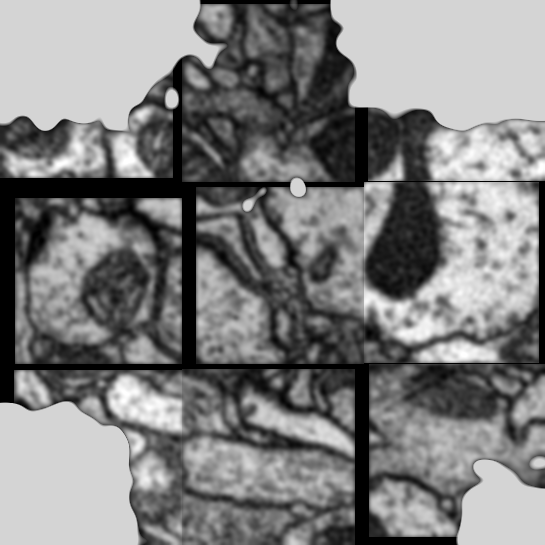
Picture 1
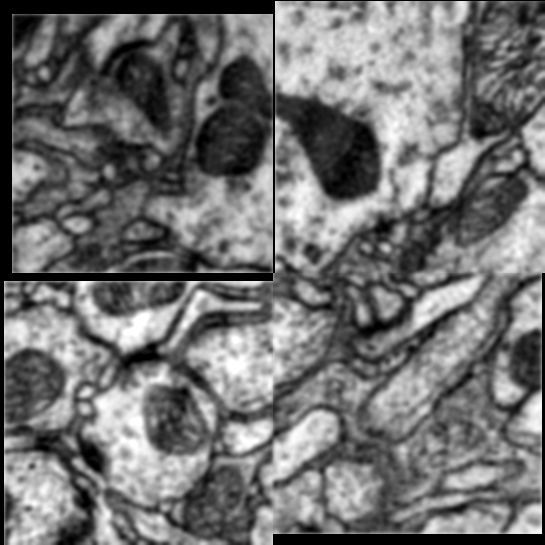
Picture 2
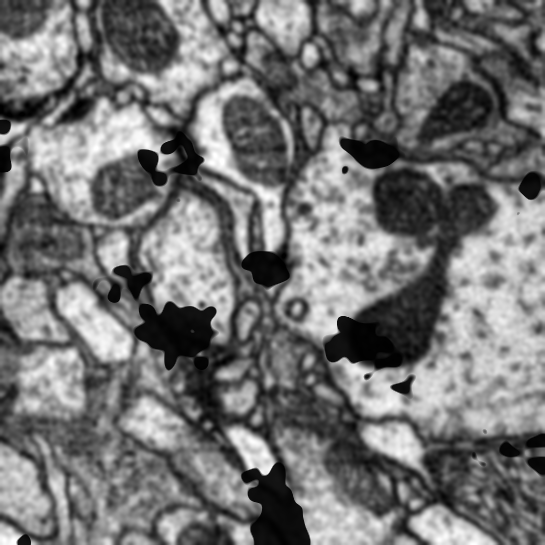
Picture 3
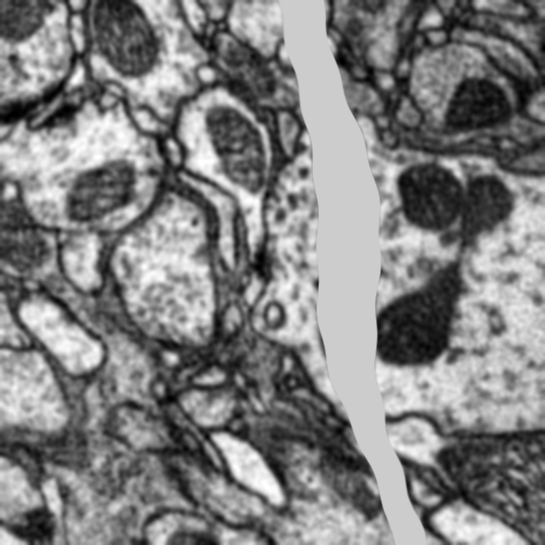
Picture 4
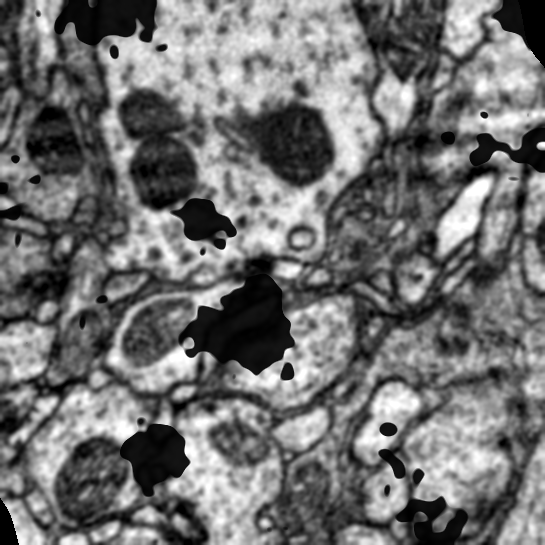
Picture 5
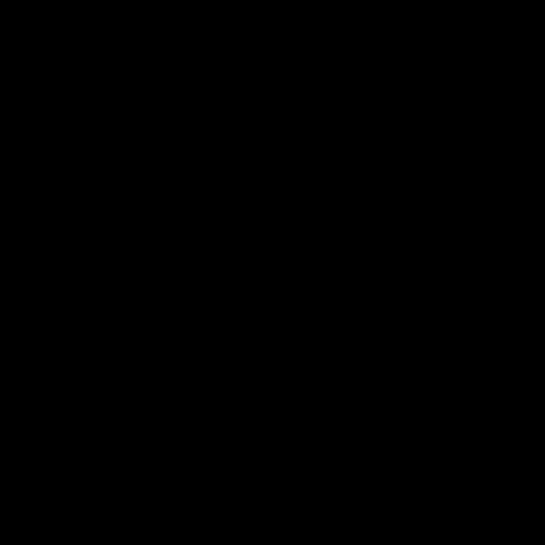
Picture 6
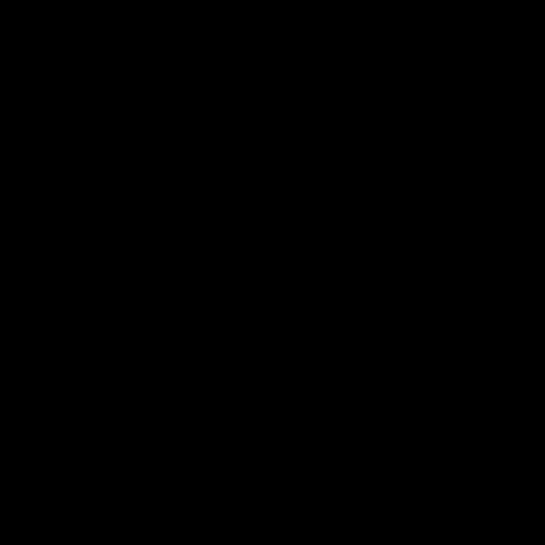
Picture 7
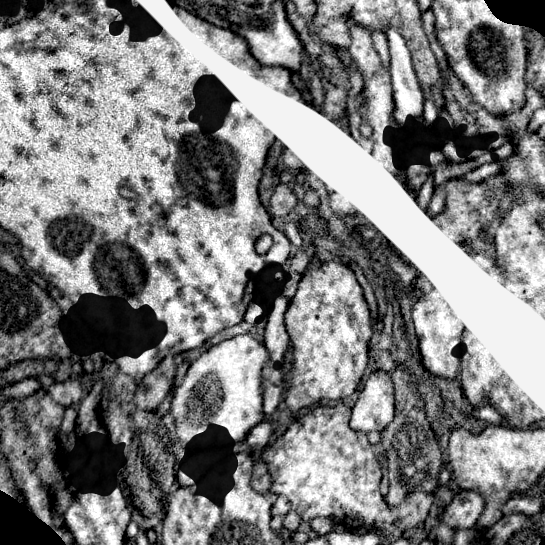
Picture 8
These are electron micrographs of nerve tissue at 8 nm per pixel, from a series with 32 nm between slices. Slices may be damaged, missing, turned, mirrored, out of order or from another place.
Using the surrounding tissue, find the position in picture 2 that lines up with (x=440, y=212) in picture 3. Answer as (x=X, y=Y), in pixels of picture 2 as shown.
(x=242, y=113)

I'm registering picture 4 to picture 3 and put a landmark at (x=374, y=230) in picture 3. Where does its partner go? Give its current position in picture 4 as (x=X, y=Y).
(x=403, y=224)

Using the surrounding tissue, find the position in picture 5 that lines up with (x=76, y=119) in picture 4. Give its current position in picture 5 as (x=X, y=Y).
(x=184, y=496)

